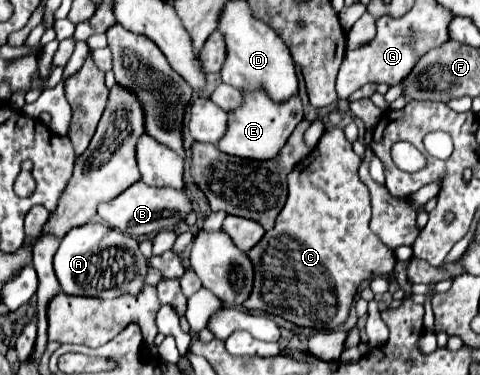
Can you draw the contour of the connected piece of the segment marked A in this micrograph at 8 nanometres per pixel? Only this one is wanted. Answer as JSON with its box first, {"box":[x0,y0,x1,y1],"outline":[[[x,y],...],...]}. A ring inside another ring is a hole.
{"box":[55,224,147,298],"outline":[[[83,224],[65,234],[55,254],[55,274],[65,294],[117,298],[121,294],[139,294],[147,274],[147,262],[139,252],[137,240],[105,224]]]}

